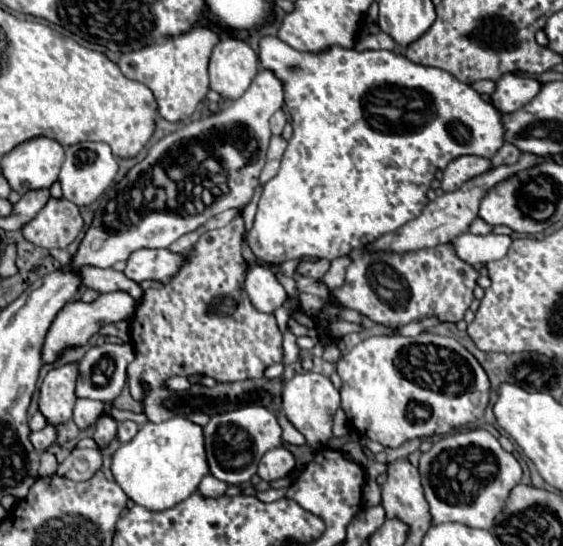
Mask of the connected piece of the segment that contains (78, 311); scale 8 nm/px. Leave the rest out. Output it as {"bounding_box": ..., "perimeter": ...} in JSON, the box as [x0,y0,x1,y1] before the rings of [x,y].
{"bounding_box":[43,291,135,363],"perimeter":[[[113,291],[113,293],[99,293],[99,297],[91,303],[85,301],[71,301],[67,303],[55,317],[55,321],[51,323],[51,329],[47,333],[45,345],[43,345],[43,361],[53,363],[57,359],[57,355],[69,347],[69,345],[83,345],[89,341],[91,335],[95,335],[103,325],[109,323],[117,323],[117,321],[127,321],[131,319],[135,311],[135,299],[125,293],[125,291]]]}

